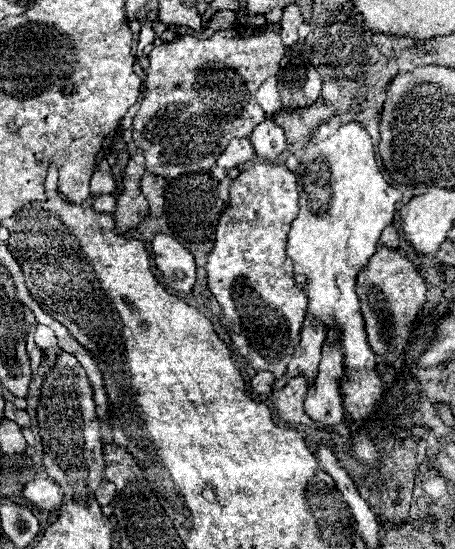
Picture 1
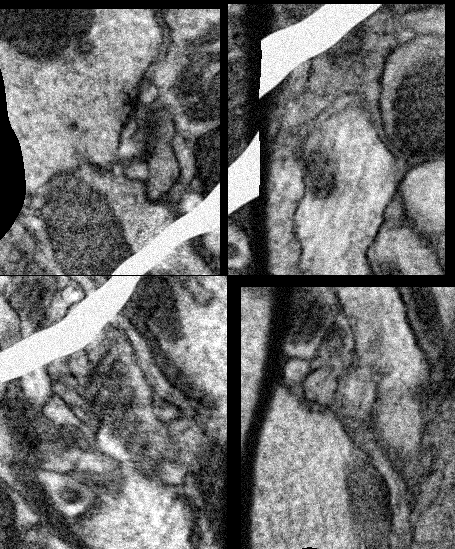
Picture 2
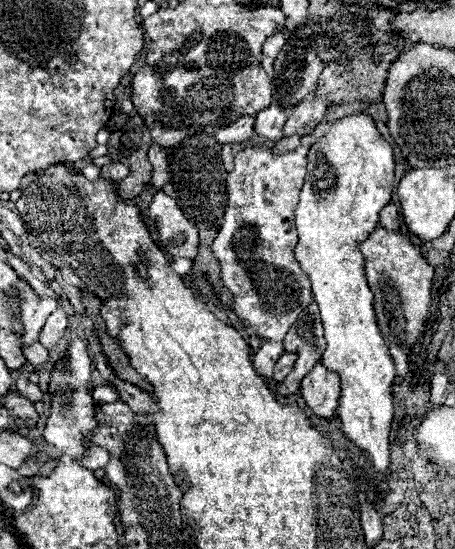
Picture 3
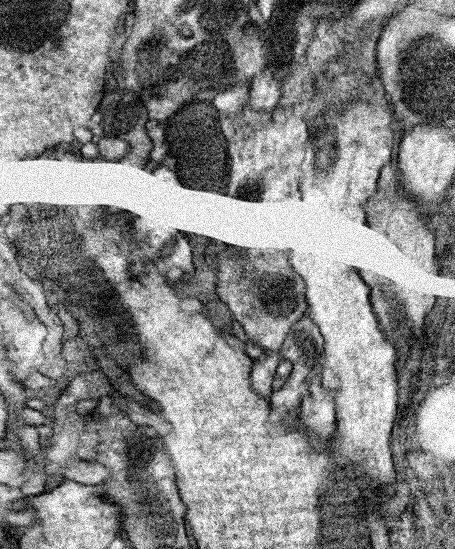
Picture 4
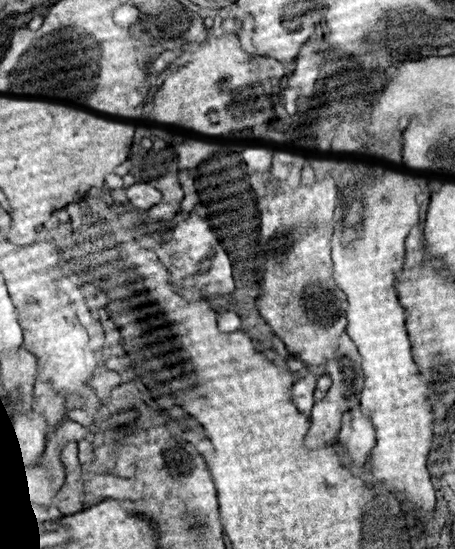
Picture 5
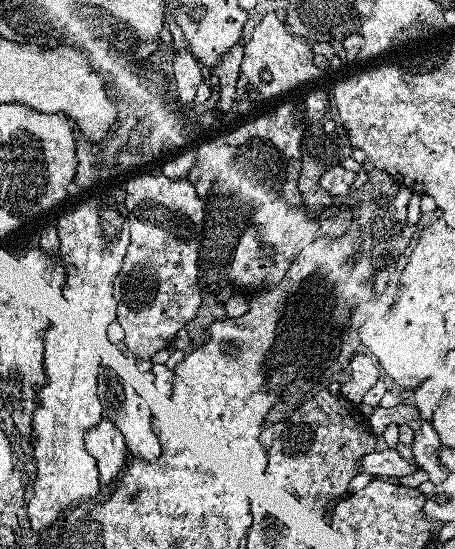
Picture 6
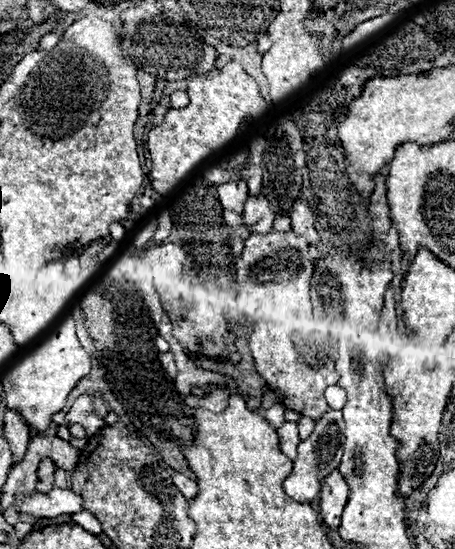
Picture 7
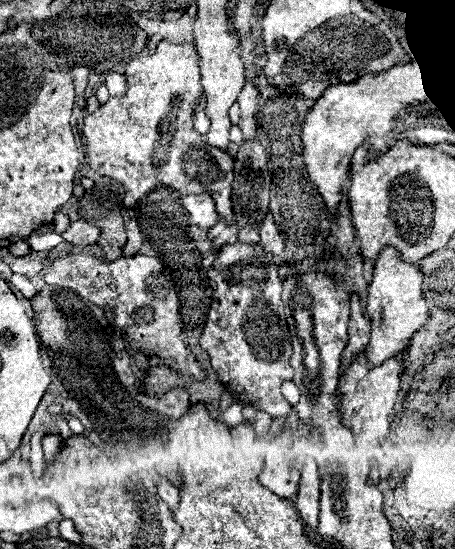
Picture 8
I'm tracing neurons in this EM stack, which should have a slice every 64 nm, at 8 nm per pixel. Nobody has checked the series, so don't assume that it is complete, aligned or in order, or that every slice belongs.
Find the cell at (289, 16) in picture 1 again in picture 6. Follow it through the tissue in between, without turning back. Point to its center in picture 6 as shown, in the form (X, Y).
(185, 66)

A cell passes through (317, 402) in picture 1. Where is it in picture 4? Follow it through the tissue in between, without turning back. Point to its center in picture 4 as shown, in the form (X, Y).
(317, 408)

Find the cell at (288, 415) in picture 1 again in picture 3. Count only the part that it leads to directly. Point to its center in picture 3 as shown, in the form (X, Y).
(284, 366)

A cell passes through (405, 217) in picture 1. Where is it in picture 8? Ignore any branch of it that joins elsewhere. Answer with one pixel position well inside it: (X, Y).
(395, 303)

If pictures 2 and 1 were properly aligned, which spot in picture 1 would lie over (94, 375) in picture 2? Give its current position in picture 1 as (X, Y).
(45, 399)

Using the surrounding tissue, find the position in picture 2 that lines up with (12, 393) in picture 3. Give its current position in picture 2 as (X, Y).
(55, 403)

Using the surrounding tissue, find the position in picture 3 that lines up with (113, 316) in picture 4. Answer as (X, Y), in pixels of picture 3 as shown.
(119, 301)

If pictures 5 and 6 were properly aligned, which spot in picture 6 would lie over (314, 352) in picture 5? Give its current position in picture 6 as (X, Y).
(149, 338)

